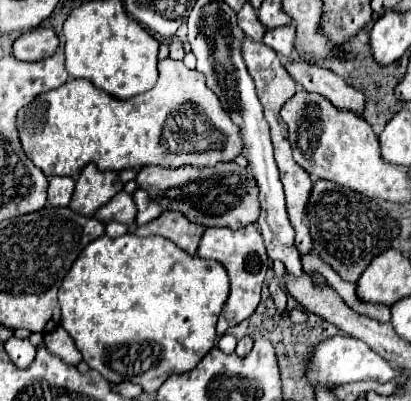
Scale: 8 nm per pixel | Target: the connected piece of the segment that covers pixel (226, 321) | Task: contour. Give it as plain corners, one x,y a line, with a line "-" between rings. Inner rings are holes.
254,223
240,227
236,231
230,227
208,227
202,235
198,255
204,259
220,261
230,275
230,297
228,297
228,303
224,305
224,311
220,313
218,327
216,327
218,337
222,337
228,327
234,327
240,321
248,319
260,303
260,287
262,287
264,275
268,271
266,247
264,247
258,227
-
250,261
256,261
256,263
250,263

